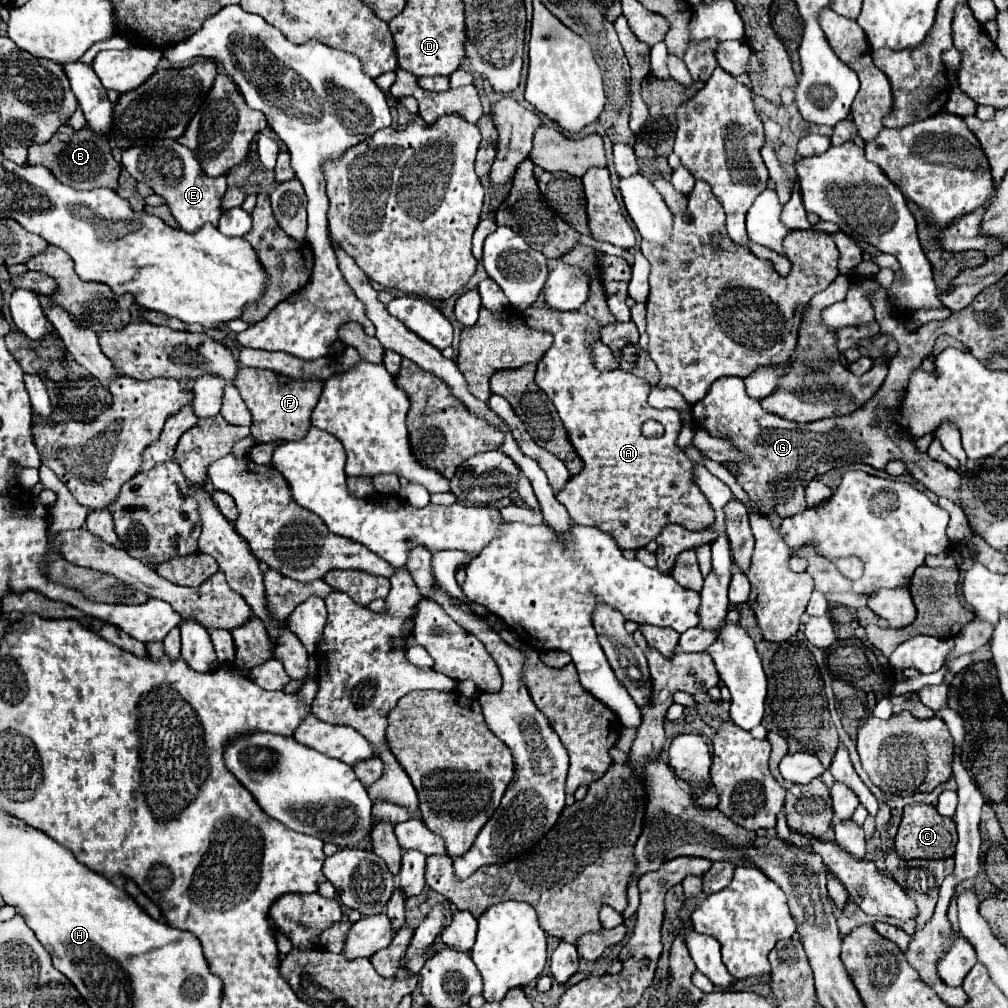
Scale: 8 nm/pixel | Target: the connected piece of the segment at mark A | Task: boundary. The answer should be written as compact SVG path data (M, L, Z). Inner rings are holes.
M530 307L524 311L526 323L532 329L550 331L554 335L552 347L546 351L542 361L538 363L536 371L536 385L552 399L554 407L558 409L560 419L564 421L564 427L570 435L570 441L576 449L576 453L584 461L582 473L574 475L568 485L558 491L556 499L568 509L572 521L576 525L594 525L606 533L610 533L620 549L640 549L646 547L652 539L656 539L664 525L676 523L682 525L688 531L702 531L708 529L714 521L714 509L708 505L708 499L704 493L700 493L700 487L692 481L692 461L684 451L676 447L676 437L682 427L680 413L676 409L654 409L648 405L648 393L650 383L642 381L640 377L614 369L614 371L598 371L588 353L586 345L586 329L598 331L600 325L594 317L580 313L580 311L554 311L550 307ZM654 419L664 425L662 437L644 437L642 425L644 421Z

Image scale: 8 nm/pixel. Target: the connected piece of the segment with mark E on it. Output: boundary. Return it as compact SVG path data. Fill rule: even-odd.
M162 139L158 145L154 147L128 147L122 151L122 167L136 179L136 181L144 181L152 187L154 193L166 197L168 207L172 211L172 215L176 217L176 221L180 223L180 227L188 233L194 233L196 229L200 229L204 223L212 223L218 225L220 217L222 217L222 197L226 193L226 177L208 177L196 157L192 155L190 149L186 149L184 145L180 145L174 139Z

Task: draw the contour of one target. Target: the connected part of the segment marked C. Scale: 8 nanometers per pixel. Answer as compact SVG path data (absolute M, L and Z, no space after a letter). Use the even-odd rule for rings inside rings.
M912 803L904 807L904 817L896 835L896 851L904 859L948 859L954 857L956 825L952 819L942 817L932 805Z

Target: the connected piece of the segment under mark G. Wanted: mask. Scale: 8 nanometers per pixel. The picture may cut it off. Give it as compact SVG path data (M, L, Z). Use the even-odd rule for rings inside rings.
M720 377L720 381L712 383L706 397L702 397L696 407L692 405L692 417L698 427L708 429L708 433L714 437L730 439L750 457L750 461L738 465L736 479L750 495L758 513L776 509L782 519L792 517L806 509L804 487L808 481L818 477L818 473L852 463L866 463L874 469L886 469L890 461L902 461L906 471L926 489L958 503L958 487L962 481L960 475L954 469L948 469L944 463L932 461L926 453L920 453L916 441L896 437L896 425L874 425L876 417L872 417L872 401L844 417L796 423L764 411L756 399L744 393L744 379Z

